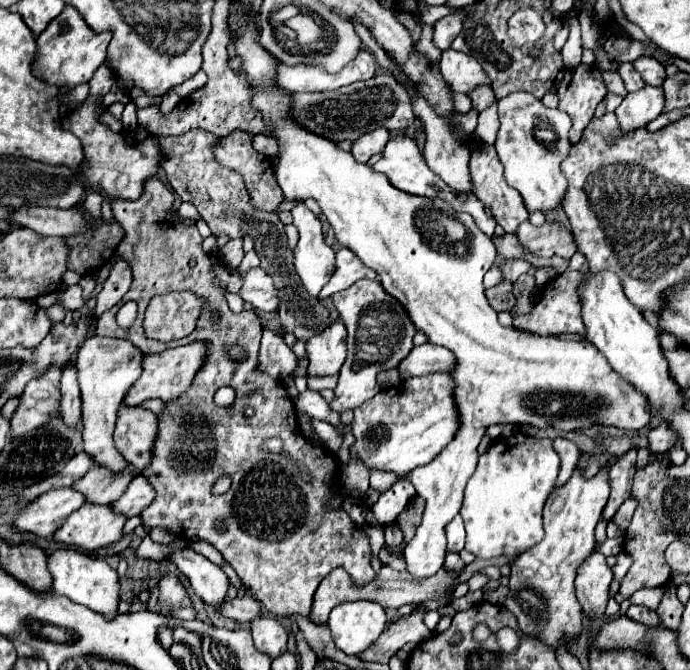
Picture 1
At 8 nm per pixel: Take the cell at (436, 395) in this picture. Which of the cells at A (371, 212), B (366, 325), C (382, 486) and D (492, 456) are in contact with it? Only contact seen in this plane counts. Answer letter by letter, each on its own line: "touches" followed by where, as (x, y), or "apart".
A: touches (453, 437)
B: touches (366, 400)
C: touches (386, 470)
D: apart

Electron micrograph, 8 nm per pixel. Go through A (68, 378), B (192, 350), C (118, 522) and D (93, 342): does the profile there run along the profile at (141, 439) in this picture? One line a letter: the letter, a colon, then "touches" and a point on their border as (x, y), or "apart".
A: apart
B: touches (130, 406)
C: apart
D: touches (115, 445)

